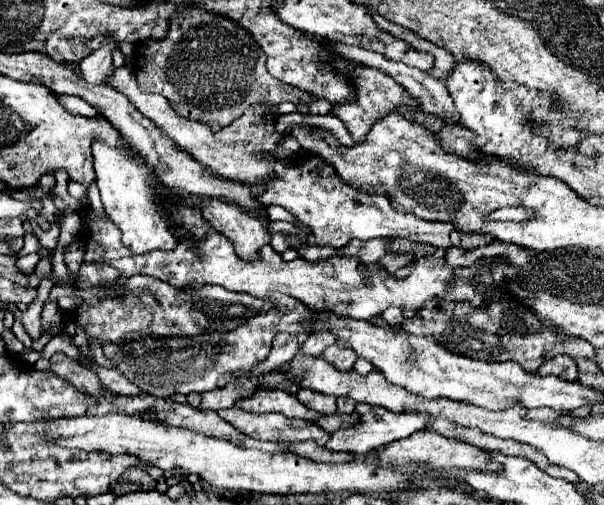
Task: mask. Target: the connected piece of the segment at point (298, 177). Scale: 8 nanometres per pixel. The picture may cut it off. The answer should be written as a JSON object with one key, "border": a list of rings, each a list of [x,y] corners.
{"border":[[[312,155],[300,159],[292,167],[282,167],[280,161],[276,163],[276,179],[268,183],[268,189],[264,195],[260,195],[260,201],[264,205],[276,203],[286,207],[300,223],[314,229],[314,239],[318,245],[340,249],[350,239],[394,239],[404,237],[414,243],[432,245],[432,247],[462,247],[462,249],[476,249],[482,245],[488,245],[494,241],[492,235],[482,233],[466,233],[458,231],[454,223],[432,223],[418,219],[414,215],[396,213],[390,199],[384,193],[360,193],[358,189],[346,185],[342,179],[338,179],[332,165],[328,165],[322,157]]]}

